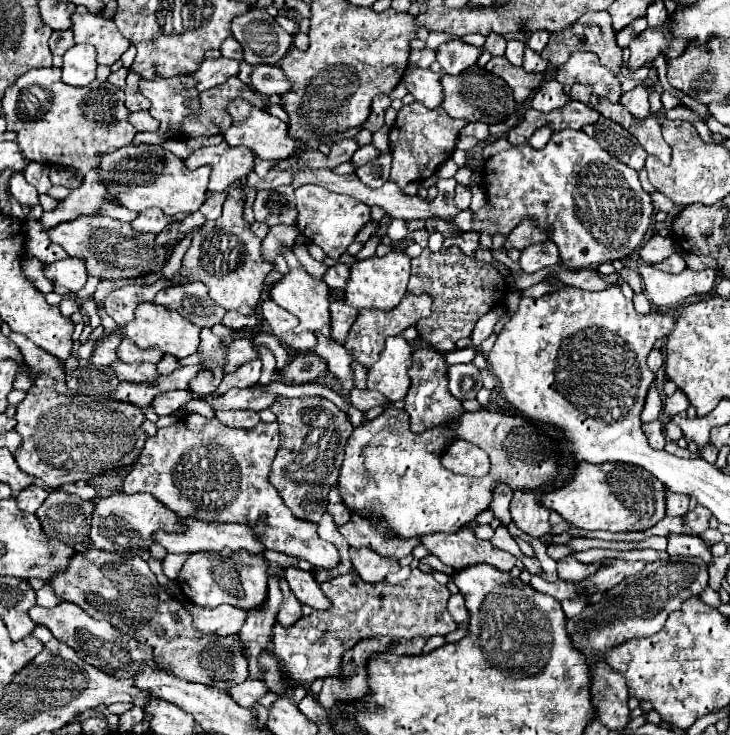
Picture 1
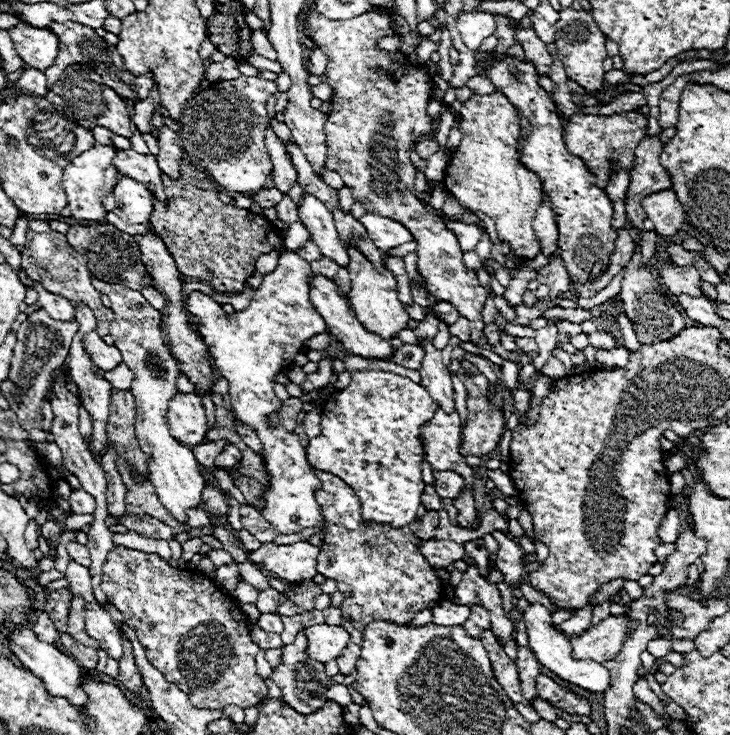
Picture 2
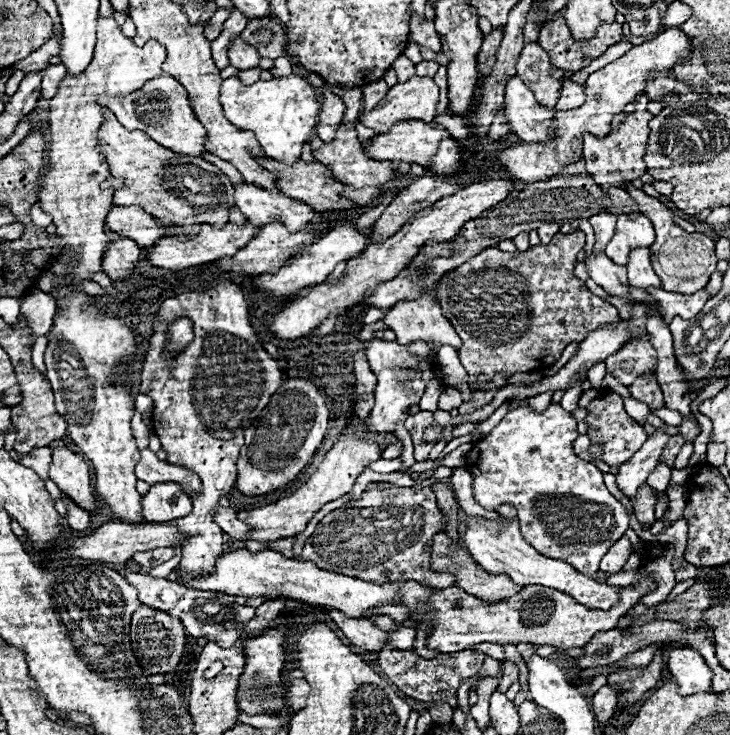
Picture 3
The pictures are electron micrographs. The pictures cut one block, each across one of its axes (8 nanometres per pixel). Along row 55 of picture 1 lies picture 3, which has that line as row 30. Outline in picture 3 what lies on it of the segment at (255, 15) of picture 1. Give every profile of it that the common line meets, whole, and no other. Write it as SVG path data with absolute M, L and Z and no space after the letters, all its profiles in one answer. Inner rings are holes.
M266 16L266 18L254 18L248 22L246 30L240 34L240 38L254 46L260 56L264 58L280 58L286 54L286 30L278 20Z

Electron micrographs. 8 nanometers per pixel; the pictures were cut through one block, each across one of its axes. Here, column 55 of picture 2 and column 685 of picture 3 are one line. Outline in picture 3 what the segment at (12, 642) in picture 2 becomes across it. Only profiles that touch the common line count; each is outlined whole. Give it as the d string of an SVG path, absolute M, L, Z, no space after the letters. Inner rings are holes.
M672 648L668 656L668 670L678 682L682 696L710 690L714 674L706 666L702 654L694 648Z

